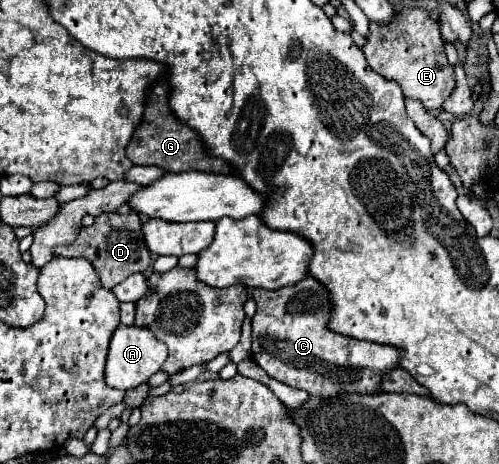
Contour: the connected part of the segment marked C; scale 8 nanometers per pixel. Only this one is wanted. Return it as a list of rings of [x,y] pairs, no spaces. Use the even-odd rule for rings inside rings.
[[[306,277],[292,287],[276,291],[254,289],[252,297],[258,305],[252,317],[252,357],[254,361],[268,357],[268,367],[262,367],[268,377],[322,399],[342,393],[384,393],[380,381],[384,373],[396,369],[402,351],[330,331],[330,293],[318,279]]]

